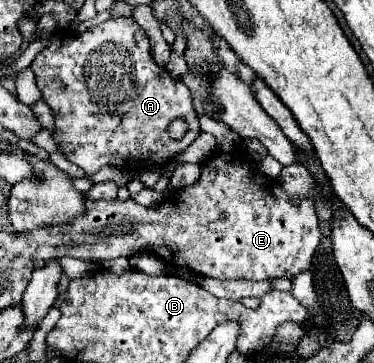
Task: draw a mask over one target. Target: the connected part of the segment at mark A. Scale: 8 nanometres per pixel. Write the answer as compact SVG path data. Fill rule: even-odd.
M109 19L101 25L89 27L83 33L59 29L51 37L51 43L37 53L31 65L41 97L55 115L53 137L57 145L65 157L87 175L97 173L103 165L115 165L125 171L131 171L131 163L137 169L165 165L201 133L197 113L191 105L191 93L187 91L185 83L169 77L169 73L153 61L149 39L133 19ZM173 119L183 119L189 127L179 141L169 135L169 125Z

